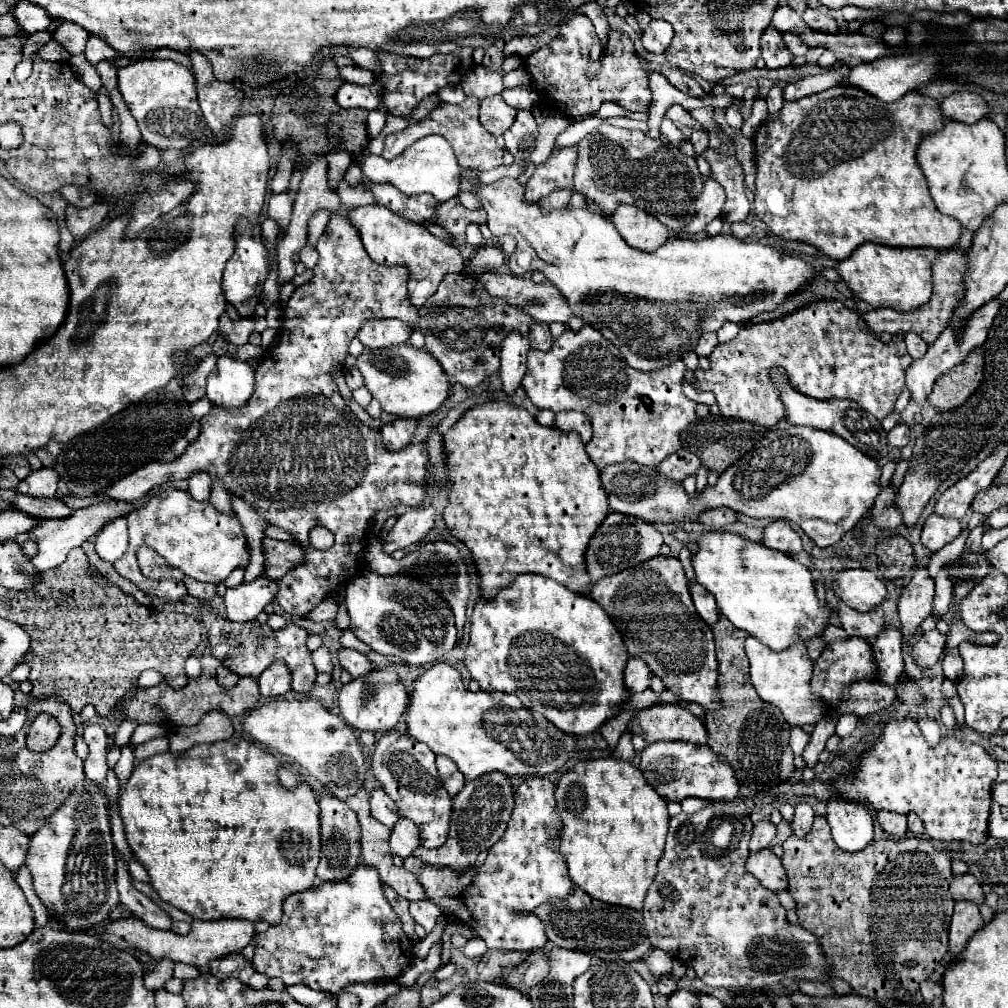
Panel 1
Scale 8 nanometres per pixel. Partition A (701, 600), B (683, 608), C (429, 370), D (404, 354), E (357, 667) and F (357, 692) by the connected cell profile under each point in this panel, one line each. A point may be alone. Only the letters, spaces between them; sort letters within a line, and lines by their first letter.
A
B
C D
E
F

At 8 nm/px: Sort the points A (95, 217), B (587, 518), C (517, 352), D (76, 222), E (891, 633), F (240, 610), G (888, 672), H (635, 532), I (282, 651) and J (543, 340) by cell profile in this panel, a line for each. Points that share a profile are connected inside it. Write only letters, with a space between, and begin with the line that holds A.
A D
B
C
E G
F
H
I
J

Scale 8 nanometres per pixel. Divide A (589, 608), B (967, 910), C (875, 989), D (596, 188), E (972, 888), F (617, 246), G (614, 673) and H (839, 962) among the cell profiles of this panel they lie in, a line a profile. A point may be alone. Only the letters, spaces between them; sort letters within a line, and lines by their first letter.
A G
B
C H
D
E
F

